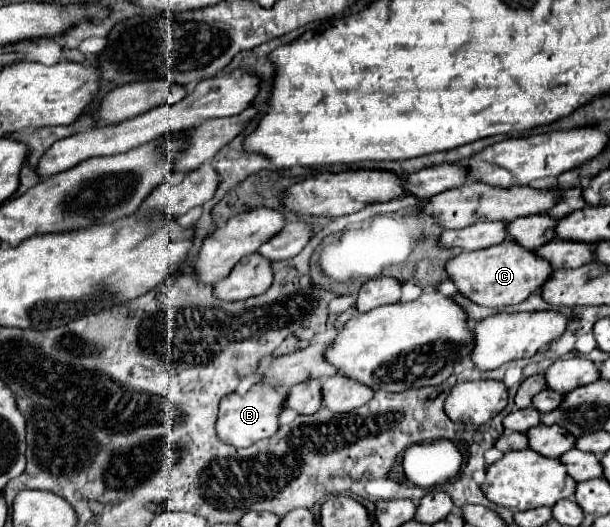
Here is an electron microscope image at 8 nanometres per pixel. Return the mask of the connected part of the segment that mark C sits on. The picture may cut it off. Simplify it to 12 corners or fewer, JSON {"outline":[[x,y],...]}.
{"outline":[[514,239],[460,253],[446,271],[484,307],[522,303],[552,265]]}

